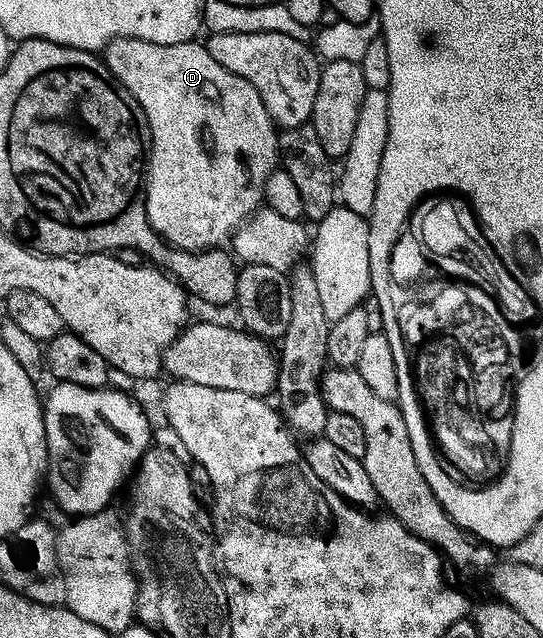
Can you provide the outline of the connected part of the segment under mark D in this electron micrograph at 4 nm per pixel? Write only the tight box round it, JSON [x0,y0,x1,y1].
[104,38,280,252]

